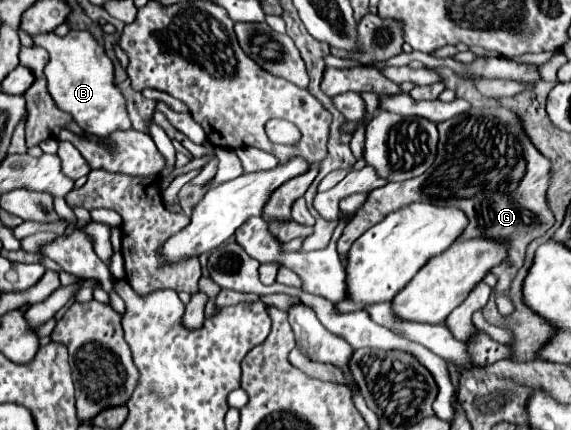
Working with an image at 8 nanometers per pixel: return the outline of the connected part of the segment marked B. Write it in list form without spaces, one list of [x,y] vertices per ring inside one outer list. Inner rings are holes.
[[[71,30],[63,38],[51,32],[35,36],[33,40],[51,56],[49,64],[45,66],[45,78],[55,104],[61,110],[69,112],[85,132],[105,138],[115,130],[131,129],[125,99],[119,88],[113,84],[113,62],[89,32]]]

